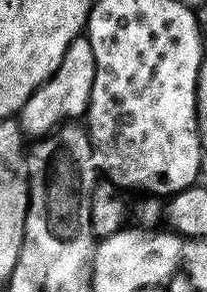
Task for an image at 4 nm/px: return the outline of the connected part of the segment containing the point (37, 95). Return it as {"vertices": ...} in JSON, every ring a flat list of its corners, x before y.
{"vertices":[[82,35,73,40,71,47,67,47,63,55,63,63,59,63,55,75,51,75,47,83,39,86,21,109,19,124,26,138,33,139,40,133,47,132,48,129,53,131,74,119,84,118,89,107,89,96,94,79,95,51,91,51,88,37]]}

